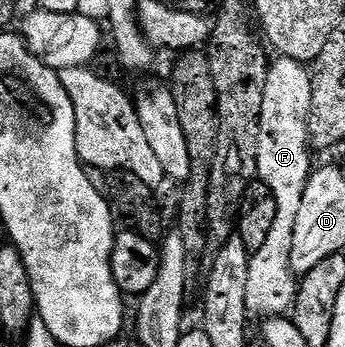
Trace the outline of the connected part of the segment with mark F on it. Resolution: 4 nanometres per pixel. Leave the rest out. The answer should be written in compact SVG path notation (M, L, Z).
M275 57L270 63L268 84L264 84L264 108L260 112L260 148L258 178L276 200L276 220L264 248L253 251L248 268L247 315L259 314L265 320L282 316L294 305L299 283L290 267L292 236L296 232L296 216L304 204L306 185L310 183L310 109L314 79L305 65L291 58Z

